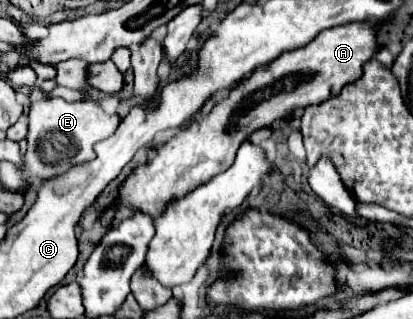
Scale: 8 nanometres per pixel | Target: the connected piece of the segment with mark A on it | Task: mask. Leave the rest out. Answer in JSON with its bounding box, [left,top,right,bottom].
[116,22,378,216]

